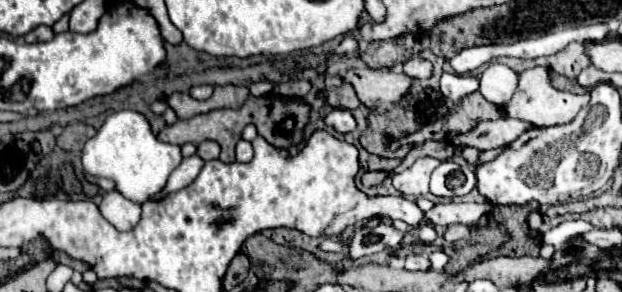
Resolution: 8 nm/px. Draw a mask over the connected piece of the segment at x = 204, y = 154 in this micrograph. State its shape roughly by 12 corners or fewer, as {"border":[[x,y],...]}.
{"border":[[202,142],[196,146],[196,156],[214,160],[220,154],[218,142]]}

